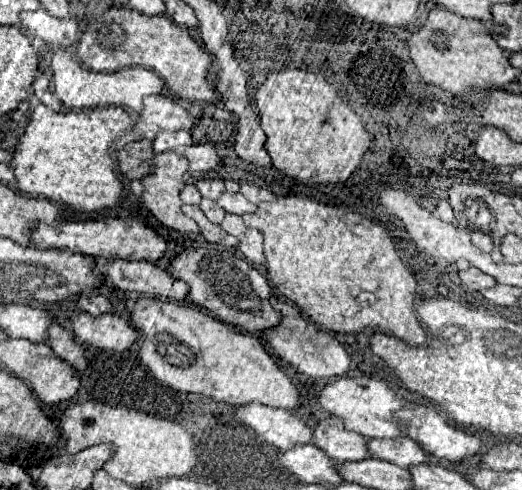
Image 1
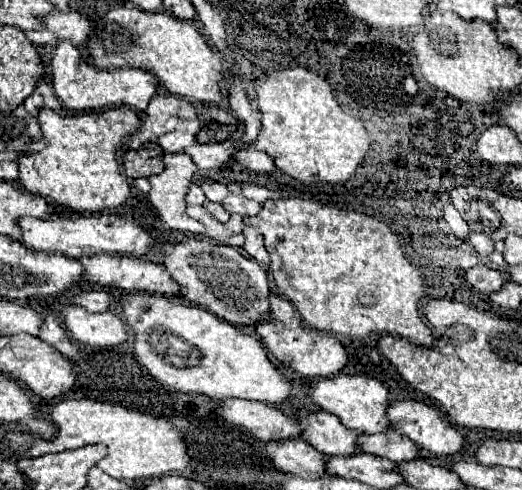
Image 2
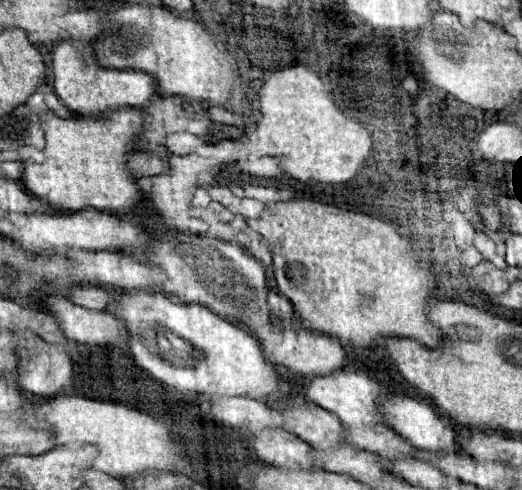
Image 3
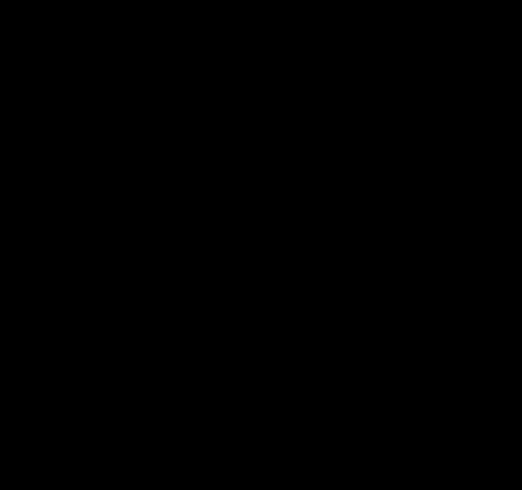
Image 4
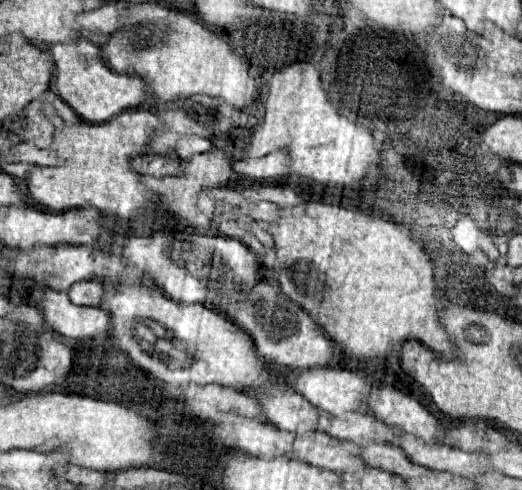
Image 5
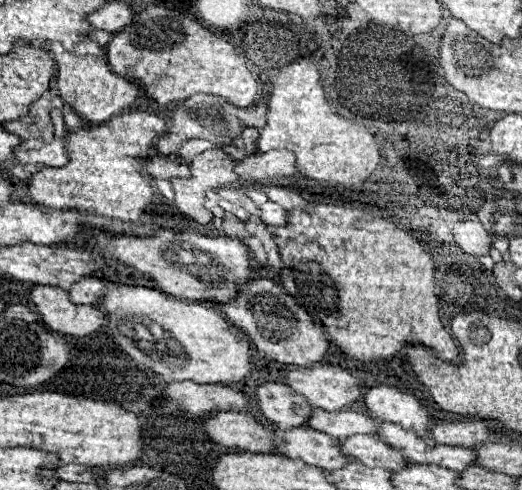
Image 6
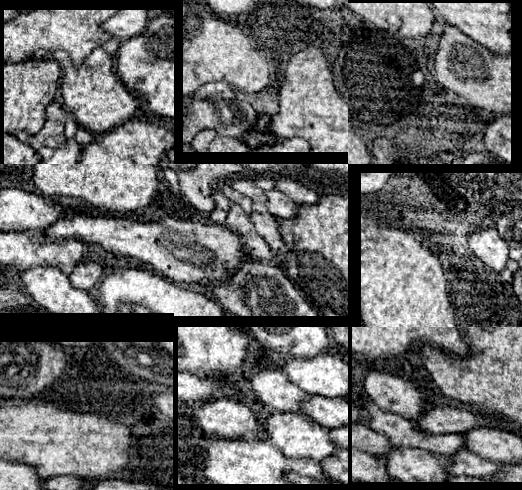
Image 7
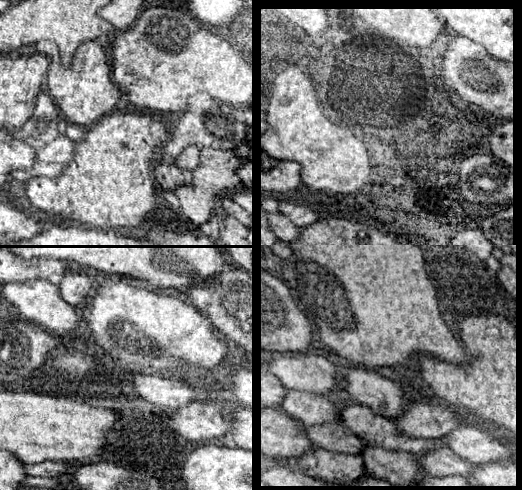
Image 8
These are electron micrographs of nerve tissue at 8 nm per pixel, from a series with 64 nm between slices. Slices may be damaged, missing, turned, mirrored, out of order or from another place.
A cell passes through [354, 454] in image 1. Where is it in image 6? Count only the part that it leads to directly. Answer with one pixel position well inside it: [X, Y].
[283, 408]

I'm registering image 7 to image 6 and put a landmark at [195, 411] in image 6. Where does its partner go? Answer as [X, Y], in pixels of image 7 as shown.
[199, 404]

